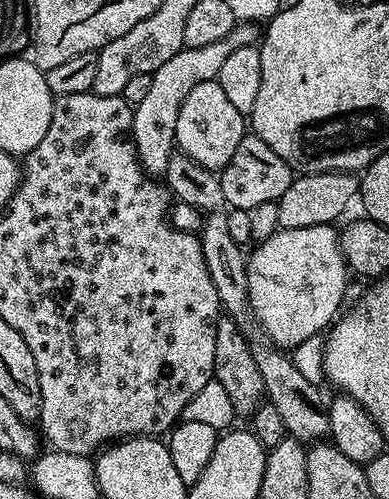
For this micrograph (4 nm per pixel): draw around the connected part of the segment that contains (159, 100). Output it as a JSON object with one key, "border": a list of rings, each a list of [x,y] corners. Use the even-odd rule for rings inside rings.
{"border":[[[237,23],[231,28],[229,35],[217,39],[217,43],[207,43],[205,47],[184,47],[181,51],[177,51],[177,55],[173,55],[173,59],[168,59],[166,63],[161,63],[161,67],[157,67],[157,71],[151,74],[152,83],[149,91],[146,92],[145,99],[142,99],[139,105],[134,106],[131,115],[130,132],[131,140],[135,143],[135,152],[139,155],[139,164],[143,166],[148,174],[163,175],[167,172],[167,164],[175,145],[177,115],[181,111],[183,100],[189,95],[189,91],[193,91],[193,87],[197,87],[201,83],[216,80],[221,67],[225,64],[225,59],[229,59],[229,55],[233,55],[233,51],[237,51],[237,47],[255,45],[261,37],[261,29],[259,28],[260,26],[255,23]]]}

